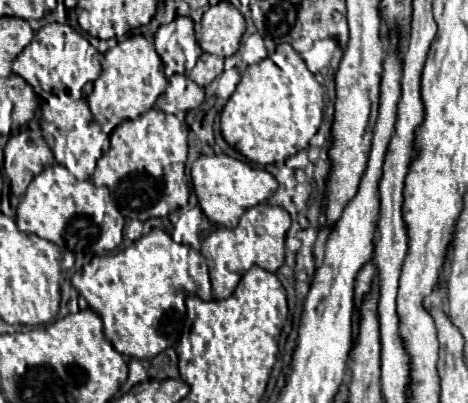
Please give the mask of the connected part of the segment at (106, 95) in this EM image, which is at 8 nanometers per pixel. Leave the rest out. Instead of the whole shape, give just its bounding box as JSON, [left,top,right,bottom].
[86,34,167,134]

